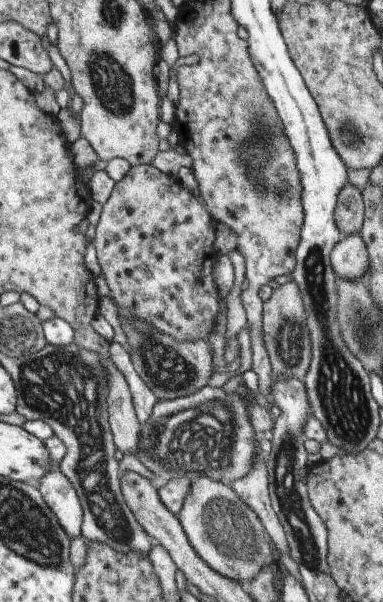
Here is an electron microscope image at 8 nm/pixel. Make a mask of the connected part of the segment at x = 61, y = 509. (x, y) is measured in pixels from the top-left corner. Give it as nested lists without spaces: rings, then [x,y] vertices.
[[[60,469],[52,470],[40,480],[37,489],[41,492],[48,508],[56,516],[56,520],[66,532],[70,540],[83,538],[82,521],[84,518],[83,508],[72,486],[72,483]]]

